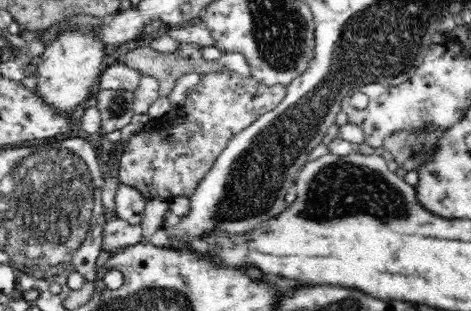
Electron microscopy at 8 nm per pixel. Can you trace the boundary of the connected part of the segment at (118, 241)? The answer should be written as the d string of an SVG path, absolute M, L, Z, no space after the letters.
M115 216L115 219L108 221L104 226L102 251L115 253L135 244L149 243L141 233L143 233L141 224L131 225L119 216Z

